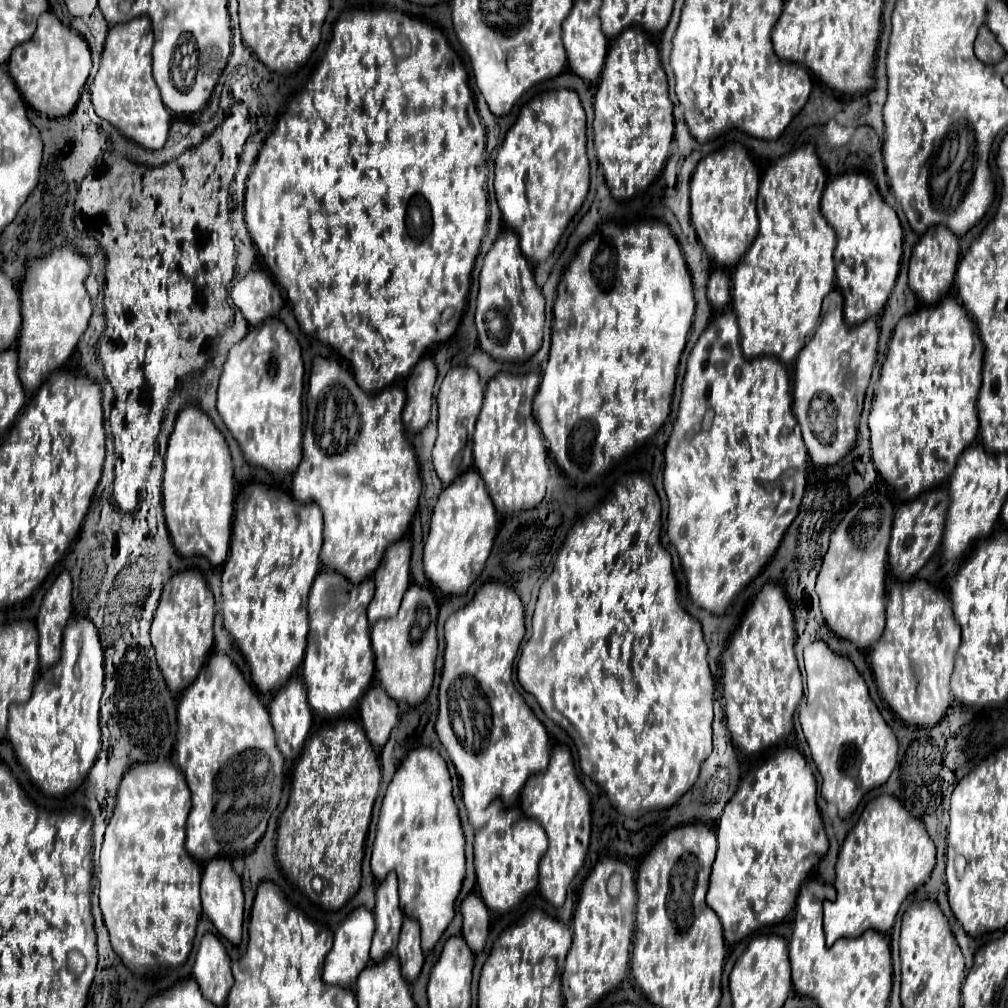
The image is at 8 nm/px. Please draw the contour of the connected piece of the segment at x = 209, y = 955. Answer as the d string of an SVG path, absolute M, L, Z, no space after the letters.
M206 933L200 941L192 975L198 981L202 993L218 1007L224 1007L234 985L230 965L232 961L226 947L212 933Z

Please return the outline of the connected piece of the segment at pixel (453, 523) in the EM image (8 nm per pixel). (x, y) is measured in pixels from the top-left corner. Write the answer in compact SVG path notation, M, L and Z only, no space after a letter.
M472 467L464 471L460 477L456 477L450 485L442 487L440 499L434 507L432 519L430 519L430 533L424 545L424 571L426 577L442 591L442 595L462 595L466 589L474 583L474 579L484 569L484 563L490 555L492 541L496 537L498 529L498 517L494 513L494 505L490 505L490 495L486 493L486 485L482 477L478 477L478 471Z

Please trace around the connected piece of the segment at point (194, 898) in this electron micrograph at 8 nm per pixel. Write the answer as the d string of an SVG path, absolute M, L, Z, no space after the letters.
M154 761L150 765L132 765L126 771L126 777L122 777L120 789L118 789L118 805L114 807L114 813L108 821L106 833L104 833L104 843L102 843L102 853L100 853L100 875L98 875L98 883L100 883L100 909L104 915L104 923L108 927L110 933L110 943L114 947L114 951L118 953L118 957L122 959L122 963L126 967L130 967L136 975L146 975L158 967L178 967L188 959L188 953L192 949L192 941L194 941L194 933L196 933L196 923L198 917L202 913L200 907L200 867L194 861L194 857L190 857L186 853L186 817L190 811L190 789L186 789L186 779L182 777L182 771L170 761Z

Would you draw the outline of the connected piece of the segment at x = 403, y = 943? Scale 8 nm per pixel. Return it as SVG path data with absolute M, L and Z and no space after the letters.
M410 915L404 917L404 925L400 931L398 943L398 957L402 963L402 973L408 981L414 981L424 963L424 951L420 943L420 925Z

